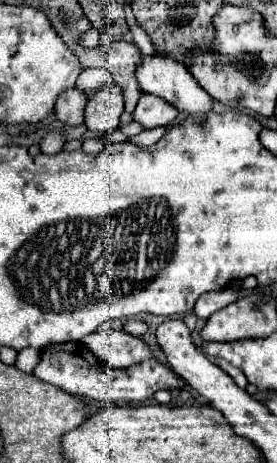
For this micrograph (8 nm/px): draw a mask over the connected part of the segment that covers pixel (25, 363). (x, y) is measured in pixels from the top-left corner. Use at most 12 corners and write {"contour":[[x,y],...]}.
{"contour":[[28,347],[18,351],[16,367],[32,373],[40,361],[40,351]]}

